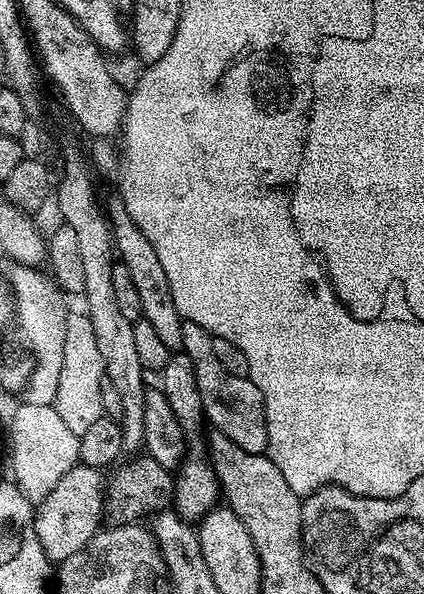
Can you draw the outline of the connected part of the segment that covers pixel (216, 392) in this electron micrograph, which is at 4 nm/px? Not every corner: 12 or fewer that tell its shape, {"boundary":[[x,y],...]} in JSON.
{"boundary":[[182,324],[207,425],[245,452],[268,449],[251,378],[214,356],[212,335]]}

